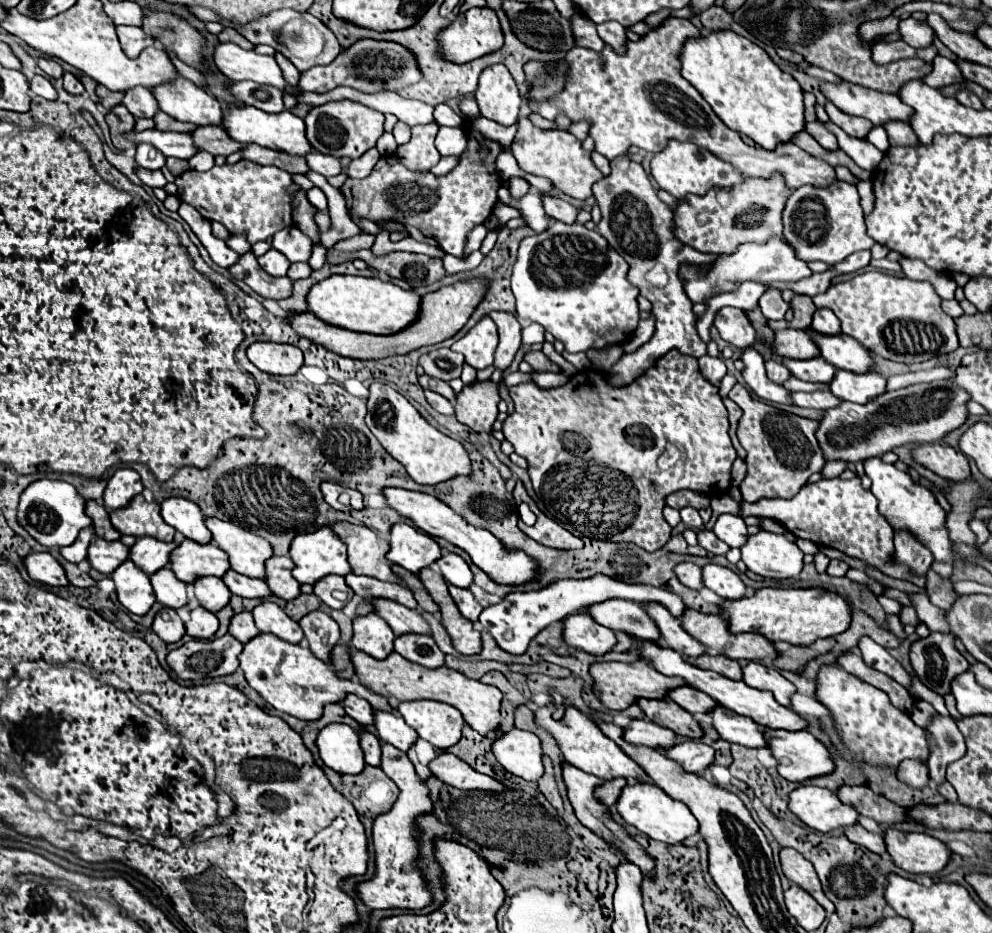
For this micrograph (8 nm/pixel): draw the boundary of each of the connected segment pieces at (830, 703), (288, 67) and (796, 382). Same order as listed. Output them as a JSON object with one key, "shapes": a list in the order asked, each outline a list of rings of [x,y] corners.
{"shapes":[[[[826,665],[818,673],[818,699],[826,705],[836,721],[838,735],[846,747],[860,755],[864,761],[882,767],[898,769],[902,759],[928,761],[928,739],[926,731],[912,723],[912,719],[890,705],[888,695],[854,675],[846,673],[842,667]]],[[[276,53],[276,63],[278,63],[278,67],[282,69],[282,75],[284,75],[284,79],[288,79],[288,87],[284,87],[284,91],[286,93],[290,93],[290,95],[300,95],[302,91],[300,91],[300,87],[298,87],[298,81],[300,81],[300,71],[282,55],[282,53]]],[[[791,376],[790,379],[783,384],[783,386],[788,391],[803,391],[803,392],[814,392],[814,391],[823,391],[829,388],[829,385],[823,383],[810,383],[810,382],[803,382],[794,376]]]]}

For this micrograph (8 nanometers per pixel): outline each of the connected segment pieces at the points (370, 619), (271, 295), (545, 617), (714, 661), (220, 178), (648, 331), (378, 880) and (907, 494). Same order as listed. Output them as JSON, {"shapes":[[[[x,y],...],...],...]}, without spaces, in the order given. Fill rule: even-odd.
{"shapes":[[[[370,613],[366,617],[354,619],[354,637],[352,637],[352,649],[372,655],[374,659],[386,659],[392,653],[392,641],[394,633],[380,619],[380,615]]],[[[250,251],[240,255],[238,263],[230,267],[230,273],[250,285],[260,297],[266,299],[286,299],[292,295],[292,281],[288,277],[272,277],[268,275],[256,261],[256,255]]],[[[594,575],[592,579],[584,579],[584,581],[562,579],[540,591],[510,593],[500,603],[490,605],[480,613],[480,625],[494,637],[494,641],[498,643],[500,649],[504,649],[510,655],[522,655],[522,653],[526,653],[530,641],[550,623],[560,621],[560,619],[572,615],[574,611],[582,611],[596,603],[604,603],[608,599],[626,599],[626,601],[636,601],[642,605],[644,603],[662,603],[678,619],[686,611],[684,601],[672,591],[664,591],[664,589],[658,589],[652,585],[630,585],[630,583],[624,583],[618,579],[610,579],[606,575]]],[[[702,655],[702,657],[696,657],[696,659],[690,659],[690,663],[700,667],[700,669],[712,669],[712,671],[716,671],[716,673],[728,677],[728,679],[736,679],[736,681],[742,679],[740,663],[732,661],[732,659],[724,657],[724,655],[716,655],[716,657]]],[[[242,159],[236,165],[216,165],[204,173],[190,169],[178,175],[174,183],[180,199],[196,207],[204,219],[220,221],[232,233],[246,231],[252,245],[268,241],[276,231],[290,225],[290,175],[278,167],[264,167]]],[[[650,312],[650,317],[640,320],[634,333],[623,343],[624,353],[631,353],[649,341],[655,331],[655,317]]],[[[382,745],[382,771],[396,783],[396,787],[400,789],[400,795],[388,813],[378,815],[374,819],[372,841],[376,847],[376,877],[366,883],[360,883],[358,893],[360,893],[360,899],[370,909],[420,911],[432,903],[432,893],[426,887],[428,883],[424,879],[424,873],[416,867],[418,841],[420,841],[420,827],[416,819],[420,815],[430,815],[434,811],[434,805],[432,805],[426,783],[416,775],[412,761],[400,749],[392,745]]],[[[880,457],[866,459],[864,471],[872,479],[872,493],[880,503],[878,505],[880,515],[884,515],[894,529],[910,529],[932,551],[936,561],[956,563],[952,553],[952,541],[948,539],[948,531],[944,529],[946,511],[936,503],[934,495],[926,487],[916,485],[908,473],[898,471],[894,465],[884,463]]]]}

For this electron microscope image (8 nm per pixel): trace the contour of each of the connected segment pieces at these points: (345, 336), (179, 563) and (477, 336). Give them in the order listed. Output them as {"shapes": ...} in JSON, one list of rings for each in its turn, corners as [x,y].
{"shapes":[[[[466,279],[466,281],[458,281],[454,285],[448,285],[448,287],[440,287],[434,293],[426,293],[422,297],[422,309],[420,309],[418,321],[394,335],[364,335],[364,333],[344,331],[342,327],[332,327],[332,325],[324,323],[322,319],[316,319],[316,315],[312,315],[312,313],[294,315],[294,317],[290,317],[290,323],[298,335],[308,337],[314,343],[318,343],[338,355],[356,357],[356,359],[384,359],[384,357],[392,357],[392,355],[406,355],[424,345],[436,345],[440,341],[454,337],[468,323],[470,315],[480,305],[486,291],[488,291],[488,279]]],[[[184,539],[174,551],[172,551],[172,565],[170,569],[180,581],[194,583],[200,577],[214,575],[224,577],[230,571],[228,555],[214,543],[200,545],[192,543],[190,539]]],[[[482,317],[482,321],[474,329],[470,329],[466,337],[458,339],[452,345],[452,351],[462,353],[466,363],[478,371],[494,363],[496,343],[496,323],[490,317]]]]}

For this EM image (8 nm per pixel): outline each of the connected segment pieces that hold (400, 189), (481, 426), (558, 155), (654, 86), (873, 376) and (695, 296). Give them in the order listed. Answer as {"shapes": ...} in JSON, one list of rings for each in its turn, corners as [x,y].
{"shapes":[[[[464,97],[460,101],[460,113],[468,121],[468,147],[448,175],[436,177],[430,171],[410,171],[398,159],[382,157],[368,179],[346,179],[342,185],[340,191],[346,197],[348,213],[370,221],[382,221],[384,217],[400,219],[408,227],[416,227],[424,237],[438,241],[444,253],[460,257],[464,253],[466,233],[484,223],[498,201],[498,187],[502,181],[496,173],[496,157],[504,151],[496,141],[470,127],[470,121],[480,117],[474,97]]],[[[482,381],[468,385],[456,395],[456,419],[476,433],[490,433],[498,417],[498,401],[500,393],[496,383]]],[[[528,117],[518,119],[518,131],[510,151],[516,157],[522,171],[550,179],[558,191],[576,199],[588,199],[592,195],[592,185],[604,177],[600,169],[592,163],[590,151],[582,149],[582,143],[578,137],[558,129],[542,131]]],[[[666,19],[658,29],[652,29],[638,43],[630,41],[626,55],[616,55],[606,45],[602,51],[602,57],[606,59],[604,67],[598,63],[600,55],[596,51],[574,47],[564,57],[568,63],[568,79],[560,95],[536,103],[530,93],[524,91],[524,101],[532,113],[542,115],[544,119],[554,119],[558,113],[566,113],[572,121],[590,119],[590,135],[596,141],[596,151],[610,161],[618,155],[624,155],[630,145],[658,153],[668,145],[670,139],[676,139],[708,149],[716,157],[744,171],[748,177],[770,179],[774,173],[780,173],[788,189],[798,189],[802,185],[830,187],[836,183],[838,179],[834,167],[808,155],[798,145],[786,143],[774,151],[748,147],[736,131],[728,129],[716,117],[702,95],[680,75],[680,59],[676,59],[676,55],[680,55],[680,47],[684,47],[684,39],[700,35],[702,33],[688,19]]],[[[838,371],[830,391],[842,399],[842,401],[852,401],[852,403],[868,403],[868,399],[876,399],[876,395],[886,393],[886,377],[880,373],[864,373],[856,375],[850,371]]],[[[778,237],[768,239],[768,243],[744,243],[738,247],[736,253],[720,255],[718,261],[712,265],[712,269],[708,271],[708,275],[702,271],[698,275],[696,267],[682,269],[684,291],[692,303],[706,303],[710,297],[714,297],[718,293],[726,293],[726,291],[736,289],[746,279],[760,281],[760,283],[772,283],[772,281],[800,281],[810,275],[812,275],[812,271],[808,269],[808,265],[804,261],[796,259],[792,247]]]]}

